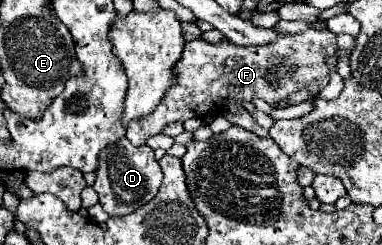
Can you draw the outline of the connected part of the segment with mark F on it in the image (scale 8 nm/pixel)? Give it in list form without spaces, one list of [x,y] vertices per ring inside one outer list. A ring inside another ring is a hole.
[[[330,30],[288,34],[266,46],[236,46],[228,40],[220,44],[208,44],[204,40],[186,42],[182,58],[178,60],[178,66],[174,66],[176,82],[170,86],[170,92],[166,92],[166,98],[162,98],[162,106],[158,106],[150,118],[130,122],[126,138],[134,146],[142,146],[150,136],[160,134],[166,124],[202,118],[214,112],[214,106],[222,108],[232,102],[240,104],[242,100],[252,102],[252,98],[262,98],[268,104],[274,104],[288,98],[294,90],[322,90],[330,78],[324,58],[328,54],[336,54],[336,50],[336,34]]]

